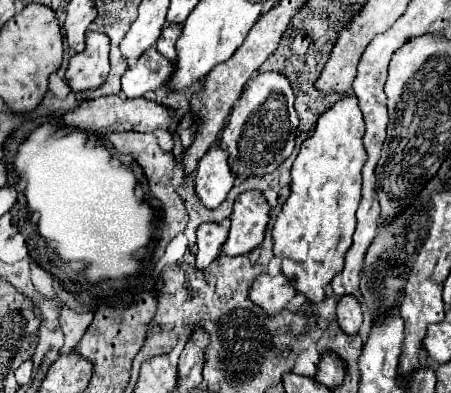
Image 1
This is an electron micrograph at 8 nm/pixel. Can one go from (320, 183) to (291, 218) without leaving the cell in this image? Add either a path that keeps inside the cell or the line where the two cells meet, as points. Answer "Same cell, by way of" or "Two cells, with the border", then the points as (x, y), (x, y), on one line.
Same cell, by way of (315, 198), (299, 213), (291, 215)

